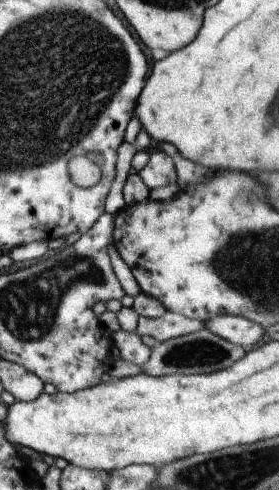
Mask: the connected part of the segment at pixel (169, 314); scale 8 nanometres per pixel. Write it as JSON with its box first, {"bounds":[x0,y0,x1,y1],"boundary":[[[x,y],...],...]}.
{"bounds":[134,311,204,343],"boundary":[[[166,311],[160,317],[155,318],[138,315],[134,332],[138,336],[150,336],[156,342],[161,343],[165,340],[196,332],[204,327],[203,322],[198,319],[186,318],[173,311]]]}

